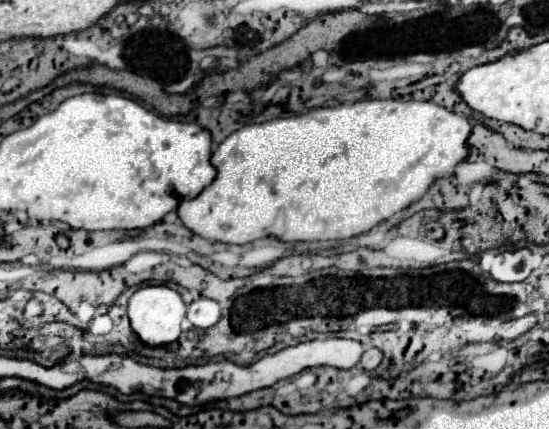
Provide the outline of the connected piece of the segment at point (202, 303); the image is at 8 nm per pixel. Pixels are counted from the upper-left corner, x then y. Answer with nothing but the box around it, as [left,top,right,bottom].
[188,298,220,330]

